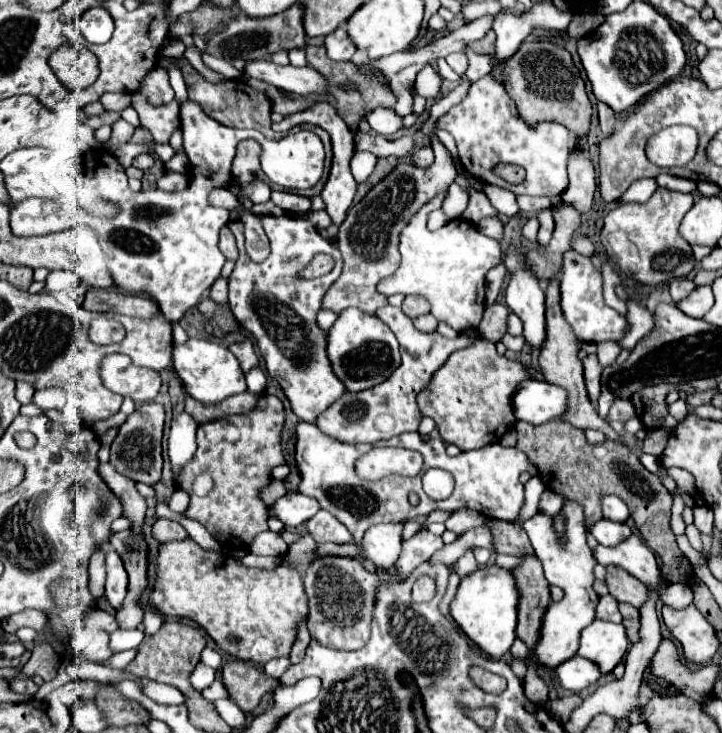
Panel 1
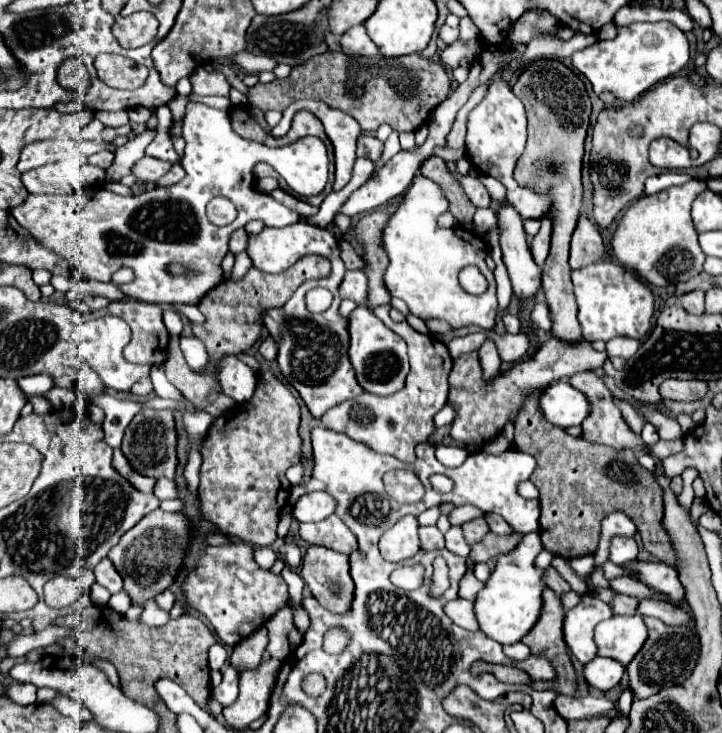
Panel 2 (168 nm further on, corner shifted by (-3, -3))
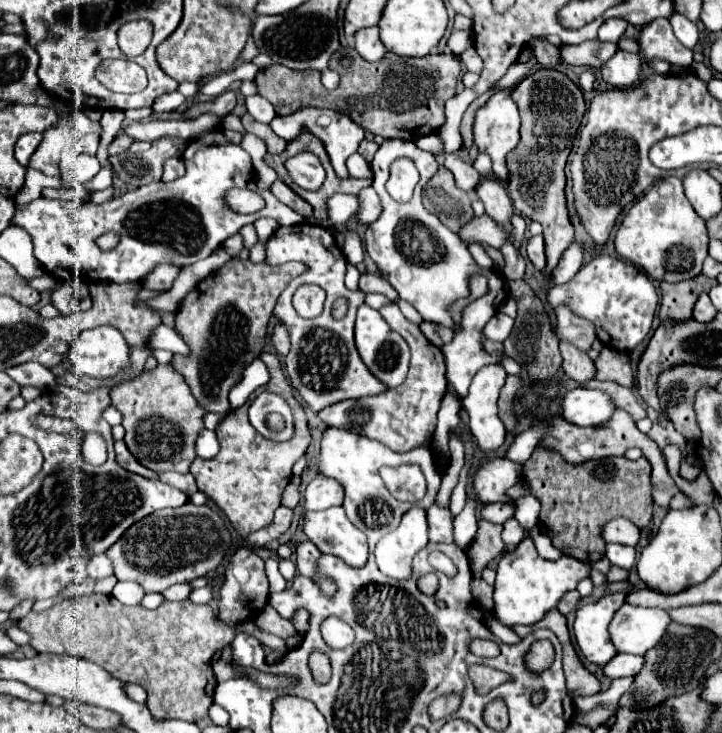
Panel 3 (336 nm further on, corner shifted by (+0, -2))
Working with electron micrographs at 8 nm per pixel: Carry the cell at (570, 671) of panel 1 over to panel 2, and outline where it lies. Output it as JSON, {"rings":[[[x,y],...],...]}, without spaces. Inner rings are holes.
{"rings":[[[594,658],[592,662],[584,664],[584,680],[588,686],[598,690],[614,688],[624,674],[624,666],[610,658]]]}

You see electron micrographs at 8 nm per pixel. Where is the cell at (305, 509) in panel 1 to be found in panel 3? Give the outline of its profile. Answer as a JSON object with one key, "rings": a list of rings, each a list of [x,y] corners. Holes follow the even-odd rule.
{"rings":[[[317,473],[313,477],[313,481],[307,485],[305,509],[307,511],[321,511],[327,507],[341,505],[343,503],[341,493],[343,493],[343,487],[337,479],[331,479],[331,477]]]}

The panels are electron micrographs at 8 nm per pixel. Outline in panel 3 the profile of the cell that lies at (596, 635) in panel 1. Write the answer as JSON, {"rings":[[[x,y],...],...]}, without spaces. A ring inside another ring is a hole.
{"rings":[[[625,603],[613,617],[609,629],[619,653],[645,655],[667,635],[671,617],[665,609],[635,607]]]}

